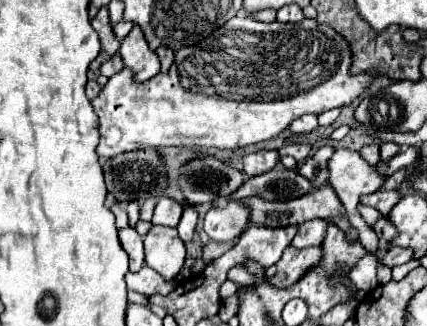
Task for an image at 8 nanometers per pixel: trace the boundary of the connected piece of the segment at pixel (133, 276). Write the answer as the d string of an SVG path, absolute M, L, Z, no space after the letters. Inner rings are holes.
M146 265L136 273L126 273L126 285L132 291L144 295L168 295L176 289L176 281L164 281L156 271L148 269Z

